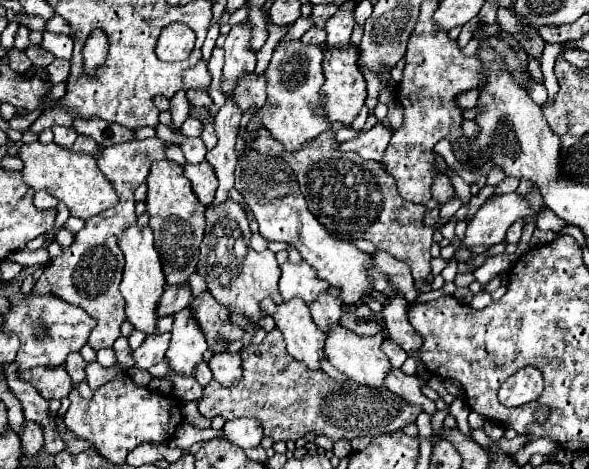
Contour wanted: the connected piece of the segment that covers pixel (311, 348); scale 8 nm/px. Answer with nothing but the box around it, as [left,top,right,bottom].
[261,297,325,369]

